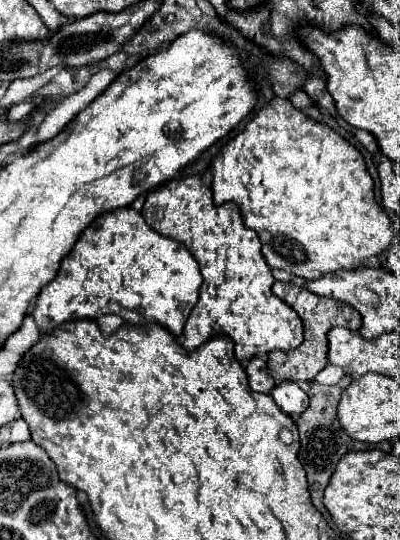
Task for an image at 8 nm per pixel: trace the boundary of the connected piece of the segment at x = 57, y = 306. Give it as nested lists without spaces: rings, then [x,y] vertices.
[[[119,207],[97,215],[93,225],[81,233],[71,253],[61,261],[57,277],[45,285],[45,289],[41,289],[33,317],[37,325],[41,325],[41,333],[49,333],[49,329],[53,329],[57,323],[69,319],[97,319],[99,315],[115,313],[133,325],[157,321],[179,337],[191,309],[199,299],[201,283],[203,277],[199,273],[199,265],[181,241],[151,229],[137,209]]]

